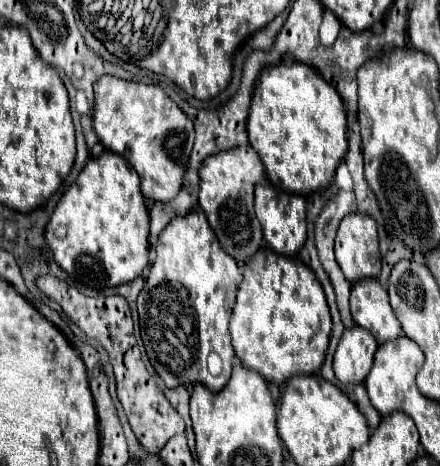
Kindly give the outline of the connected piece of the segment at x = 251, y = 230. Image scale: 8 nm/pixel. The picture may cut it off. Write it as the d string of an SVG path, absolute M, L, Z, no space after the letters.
M249 145L215 153L207 157L199 169L199 205L223 249L239 263L253 257L263 241L261 225L253 209L253 187L263 181L263 177L263 163Z

